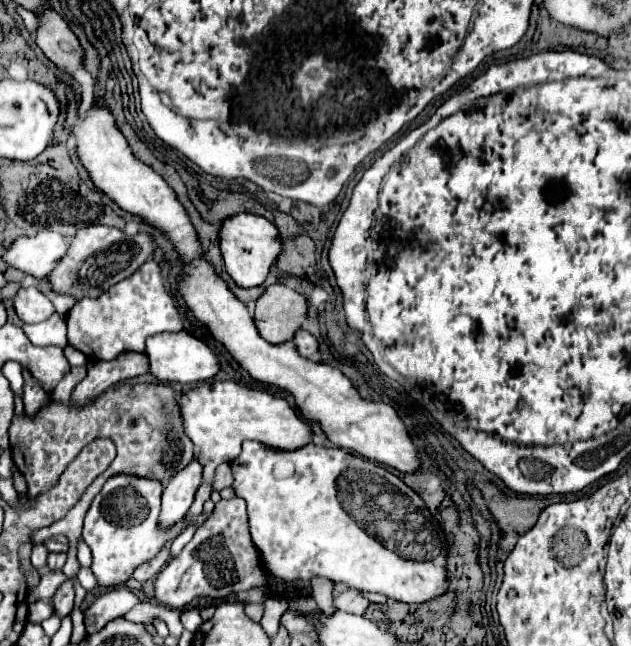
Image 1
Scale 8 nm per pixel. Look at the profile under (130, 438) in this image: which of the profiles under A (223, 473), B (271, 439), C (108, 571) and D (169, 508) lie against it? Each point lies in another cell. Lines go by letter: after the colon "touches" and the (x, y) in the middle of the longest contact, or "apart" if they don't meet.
A: apart
B: touches (183, 427)
C: touches (103, 485)
D: touches (177, 472)

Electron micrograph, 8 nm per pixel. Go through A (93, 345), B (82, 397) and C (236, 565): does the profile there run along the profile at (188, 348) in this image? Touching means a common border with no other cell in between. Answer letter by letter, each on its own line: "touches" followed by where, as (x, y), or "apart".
A: touches (157, 333)
B: touches (147, 362)
C: apart

